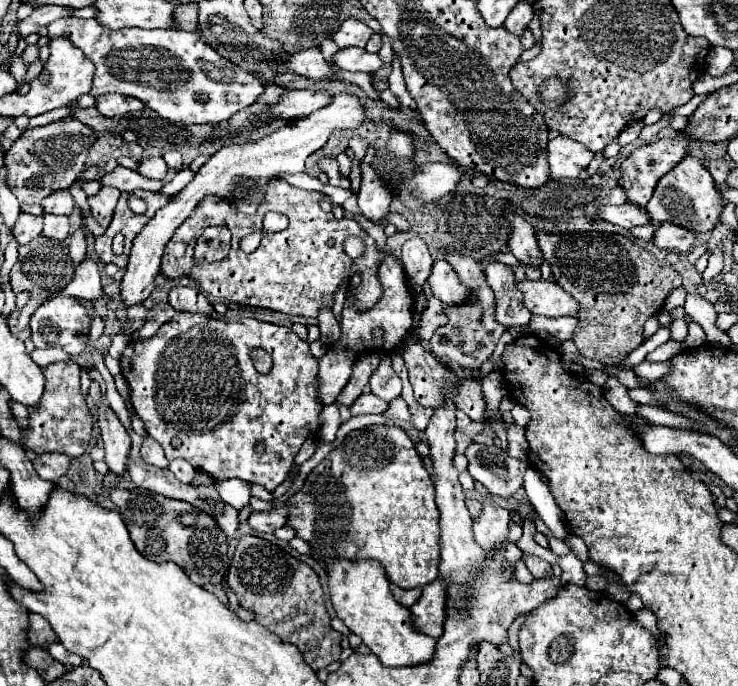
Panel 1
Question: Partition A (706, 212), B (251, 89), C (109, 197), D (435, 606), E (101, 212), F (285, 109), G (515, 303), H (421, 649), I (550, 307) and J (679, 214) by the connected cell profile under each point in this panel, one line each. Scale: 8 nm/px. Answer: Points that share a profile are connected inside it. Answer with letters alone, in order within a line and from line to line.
A J
B
C E
D
F
G
H
I

